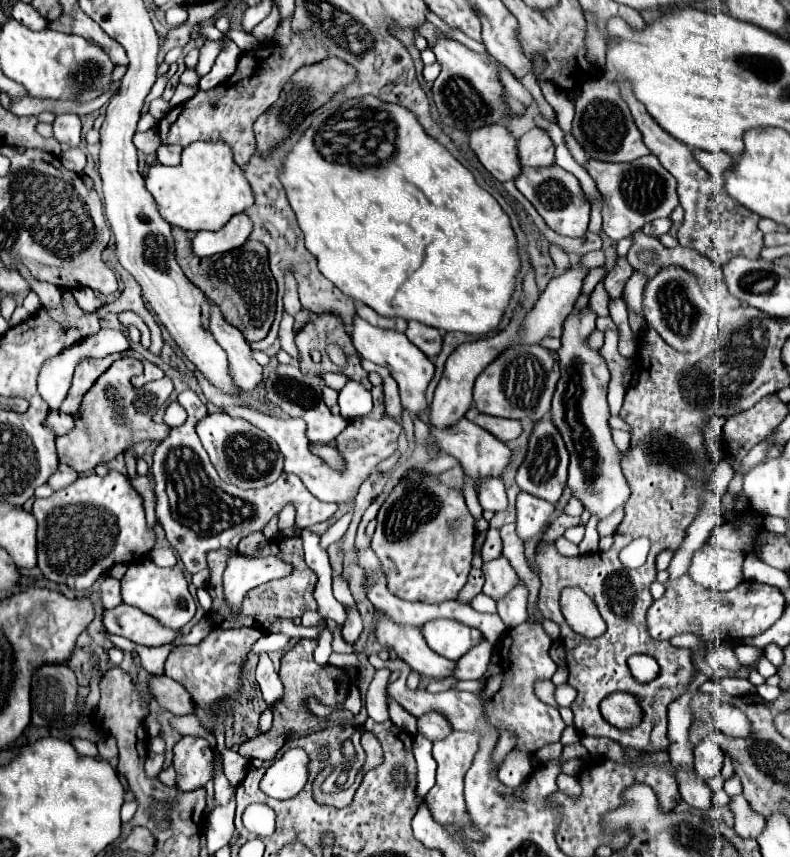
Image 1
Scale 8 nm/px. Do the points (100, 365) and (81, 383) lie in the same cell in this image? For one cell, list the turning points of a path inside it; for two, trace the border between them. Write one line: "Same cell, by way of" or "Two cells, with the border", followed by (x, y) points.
Same cell, by way of (91, 373)

